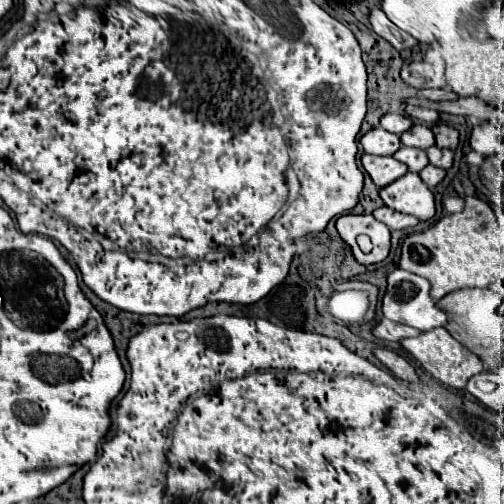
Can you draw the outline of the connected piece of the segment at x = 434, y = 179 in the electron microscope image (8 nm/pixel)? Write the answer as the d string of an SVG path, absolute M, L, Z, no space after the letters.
M428 165L428 167L424 167L424 169L420 171L420 179L422 179L430 189L434 189L434 187L444 179L444 175L446 175L446 171L440 169L440 167L434 167L434 165Z

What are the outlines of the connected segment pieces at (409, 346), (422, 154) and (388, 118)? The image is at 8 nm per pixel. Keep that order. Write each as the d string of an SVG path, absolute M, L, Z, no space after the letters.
M438 327L438 329L432 329L432 331L426 331L418 337L412 337L412 339L404 339L400 341L402 347L412 353L412 357L416 357L420 361L420 365L438 381L442 381L444 385L448 387L454 387L454 389L464 389L468 379L480 371L484 371L482 367L482 361L480 357L476 357L472 351L468 351L462 343L458 343L444 327Z
M400 147L394 155L394 159L406 163L410 169L420 169L428 163L428 157L426 157L426 151L422 149L412 149L412 147Z
M386 113L380 121L380 125L386 131L392 131L394 135L402 135L404 131L408 131L412 127L412 119L406 115L398 115L398 113Z

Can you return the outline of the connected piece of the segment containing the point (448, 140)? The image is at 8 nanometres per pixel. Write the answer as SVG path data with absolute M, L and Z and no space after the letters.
M436 123L432 127L432 133L436 137L436 145L446 147L446 149L456 149L458 147L458 131L444 125L444 123Z

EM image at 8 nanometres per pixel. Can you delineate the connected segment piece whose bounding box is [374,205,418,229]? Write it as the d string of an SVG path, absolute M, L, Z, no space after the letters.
M380 207L374 211L374 217L382 223L386 223L390 229L406 229L406 227L414 227L418 225L418 219L412 215L404 215L400 211L394 211L390 207Z

